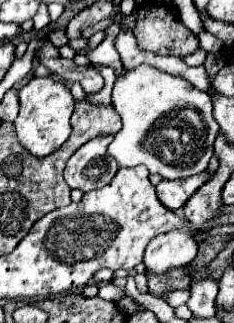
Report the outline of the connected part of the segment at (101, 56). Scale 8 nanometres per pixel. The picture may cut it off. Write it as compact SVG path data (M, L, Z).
M114 23L106 29L106 39L92 51L82 50L83 54L94 63L94 65L110 65L114 67L116 73L120 73L124 67L120 63L120 57L118 57L118 51L114 49L114 37L120 33L120 23Z

